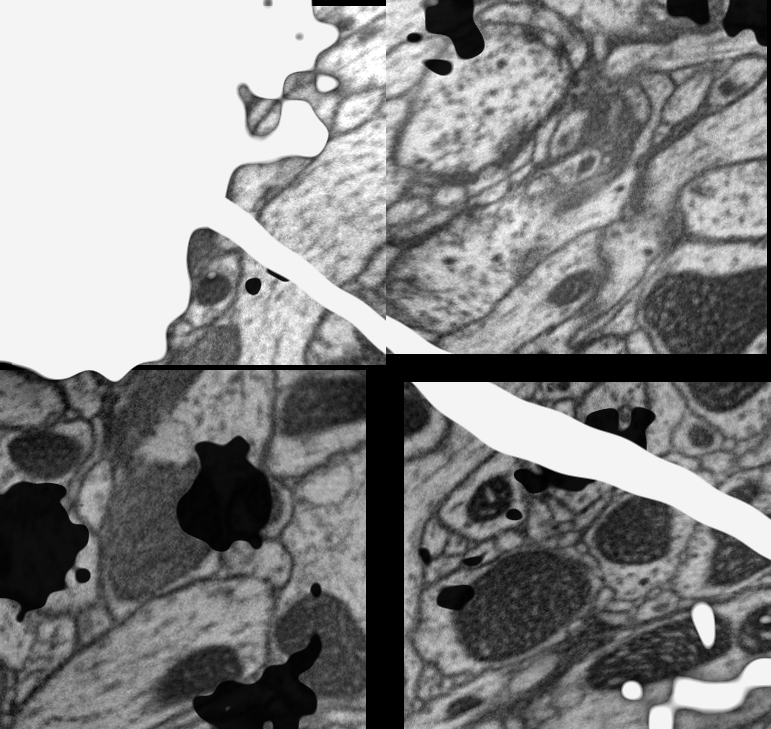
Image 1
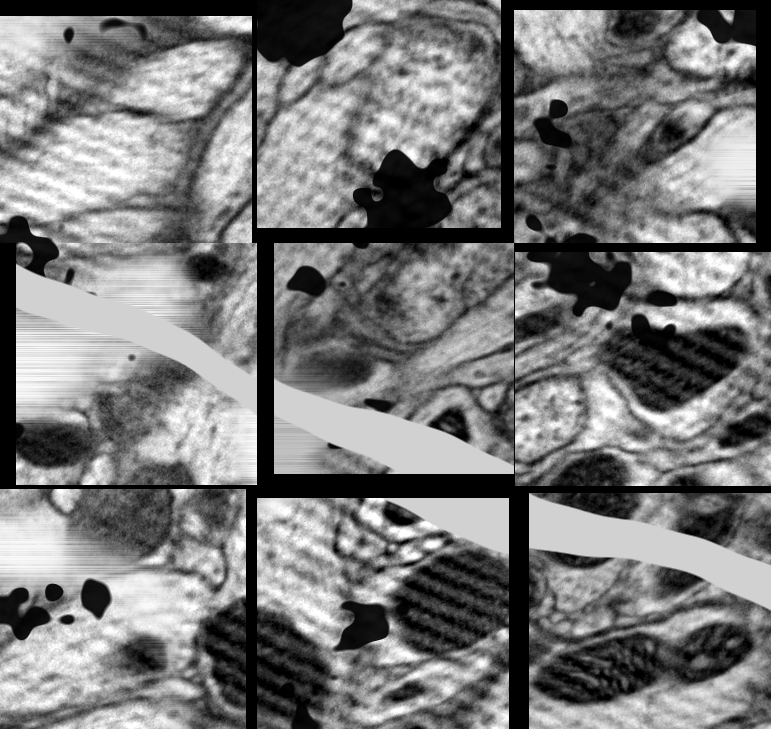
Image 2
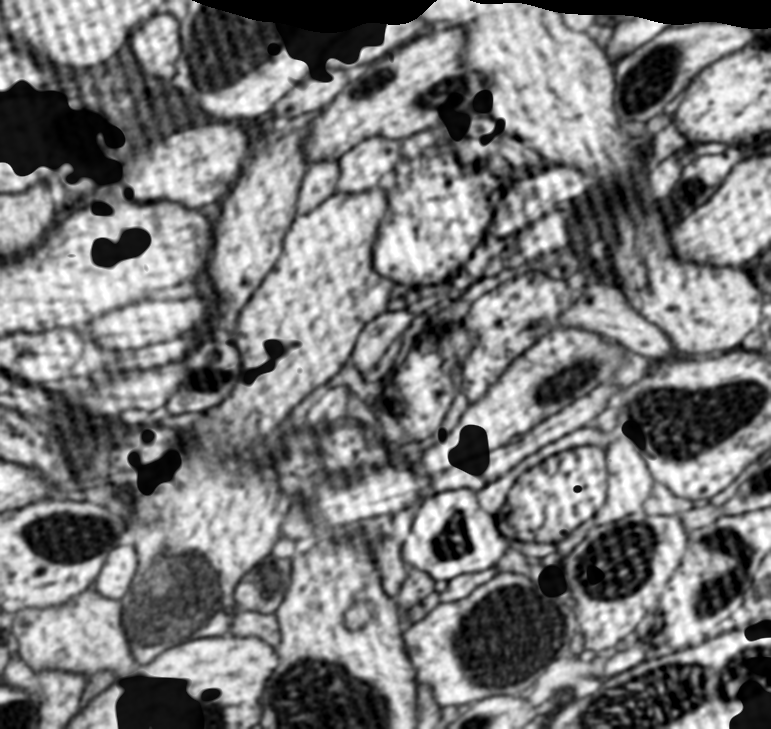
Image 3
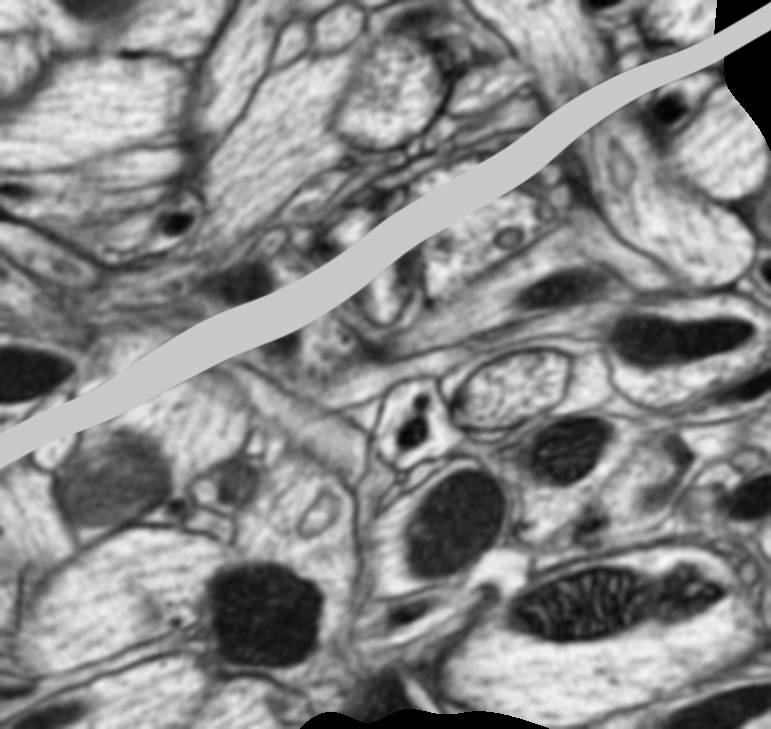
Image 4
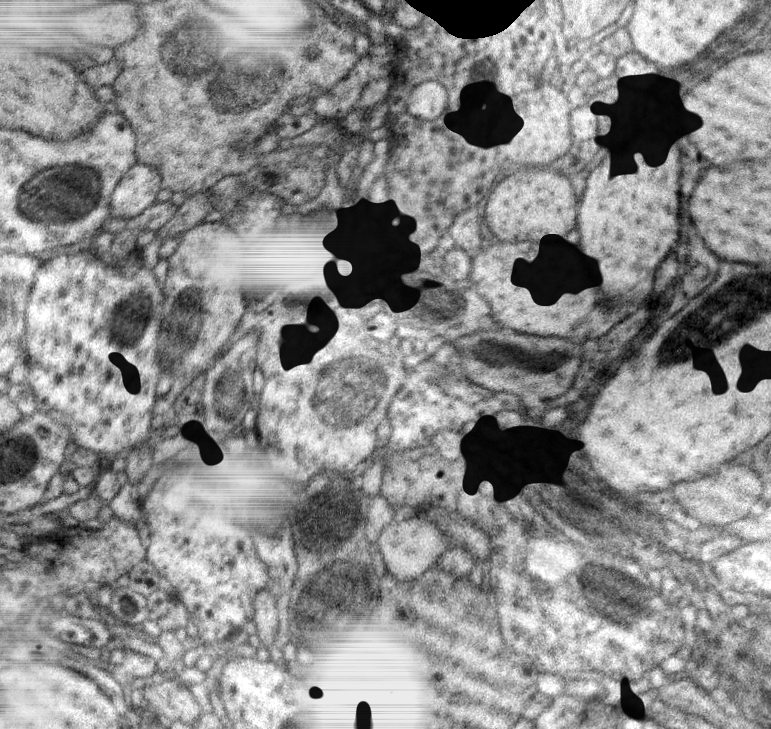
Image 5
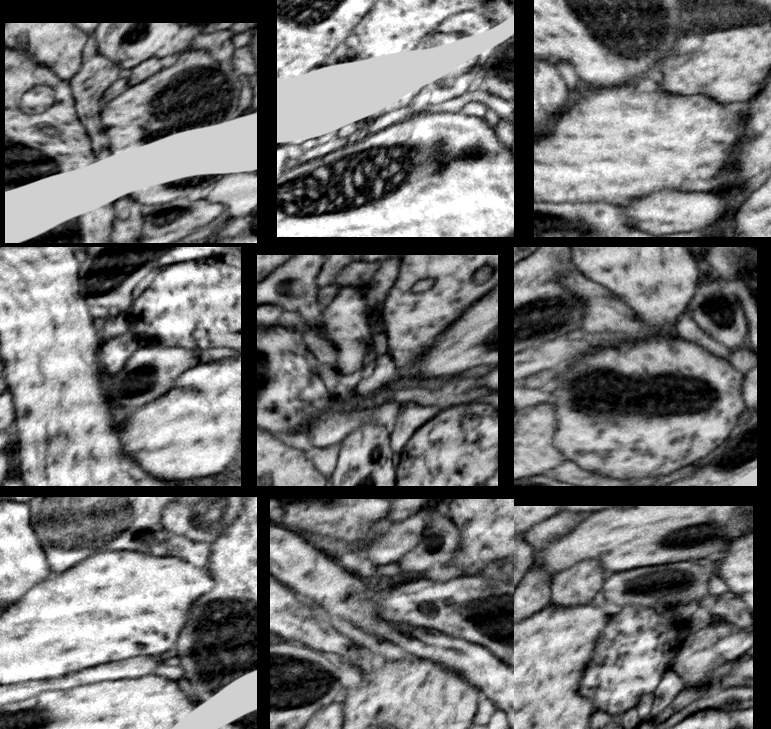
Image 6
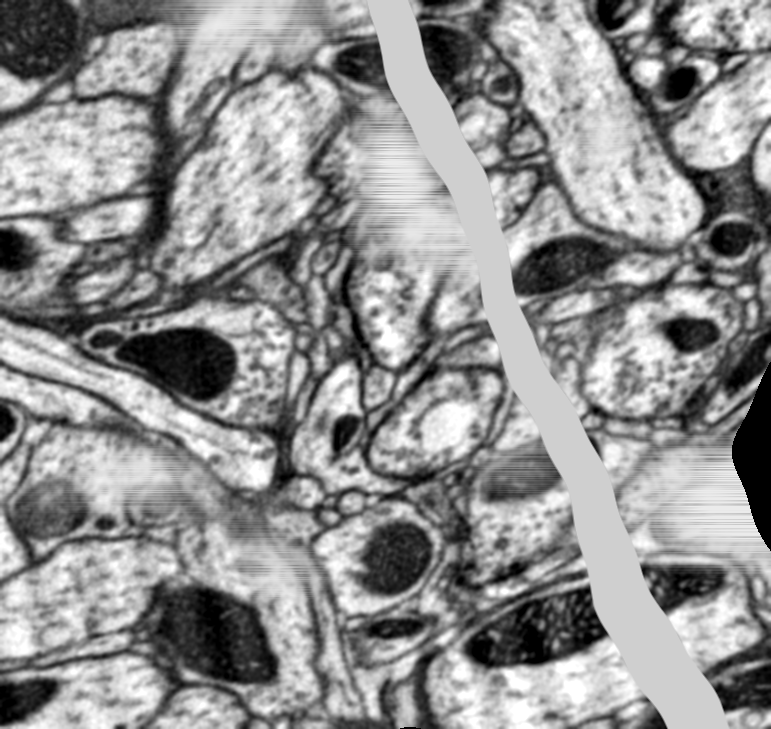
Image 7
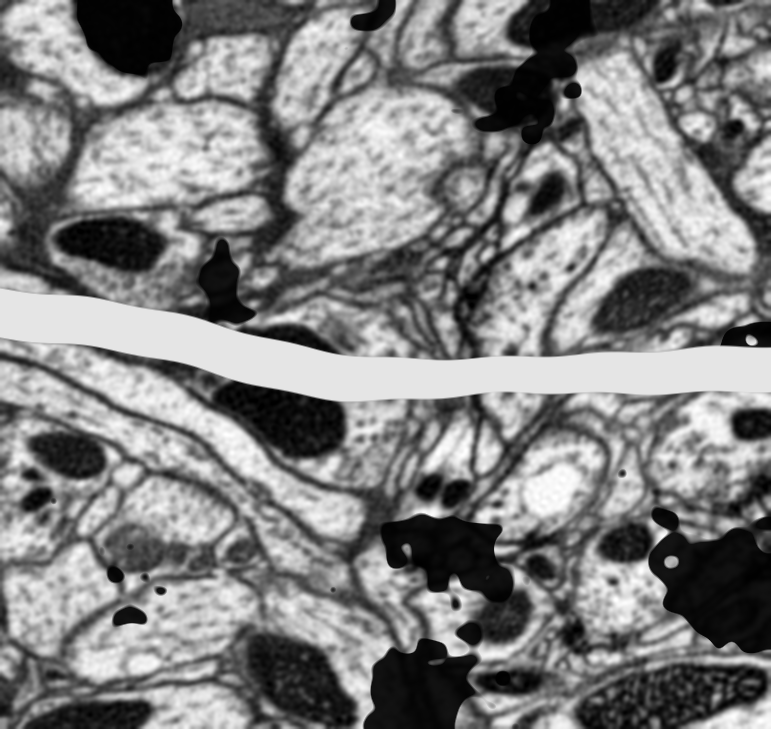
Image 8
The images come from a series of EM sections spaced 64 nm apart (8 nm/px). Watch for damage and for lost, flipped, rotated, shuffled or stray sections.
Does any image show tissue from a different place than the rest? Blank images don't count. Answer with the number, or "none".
5

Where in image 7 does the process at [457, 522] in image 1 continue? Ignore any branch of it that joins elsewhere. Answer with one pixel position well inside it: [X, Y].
[325, 445]

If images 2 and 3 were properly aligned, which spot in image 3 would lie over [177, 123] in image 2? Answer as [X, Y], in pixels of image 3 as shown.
[183, 211]

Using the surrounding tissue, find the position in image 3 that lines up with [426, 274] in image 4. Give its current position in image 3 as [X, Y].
[465, 378]

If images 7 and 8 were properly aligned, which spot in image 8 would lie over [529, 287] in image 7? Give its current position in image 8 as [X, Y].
[603, 329]

